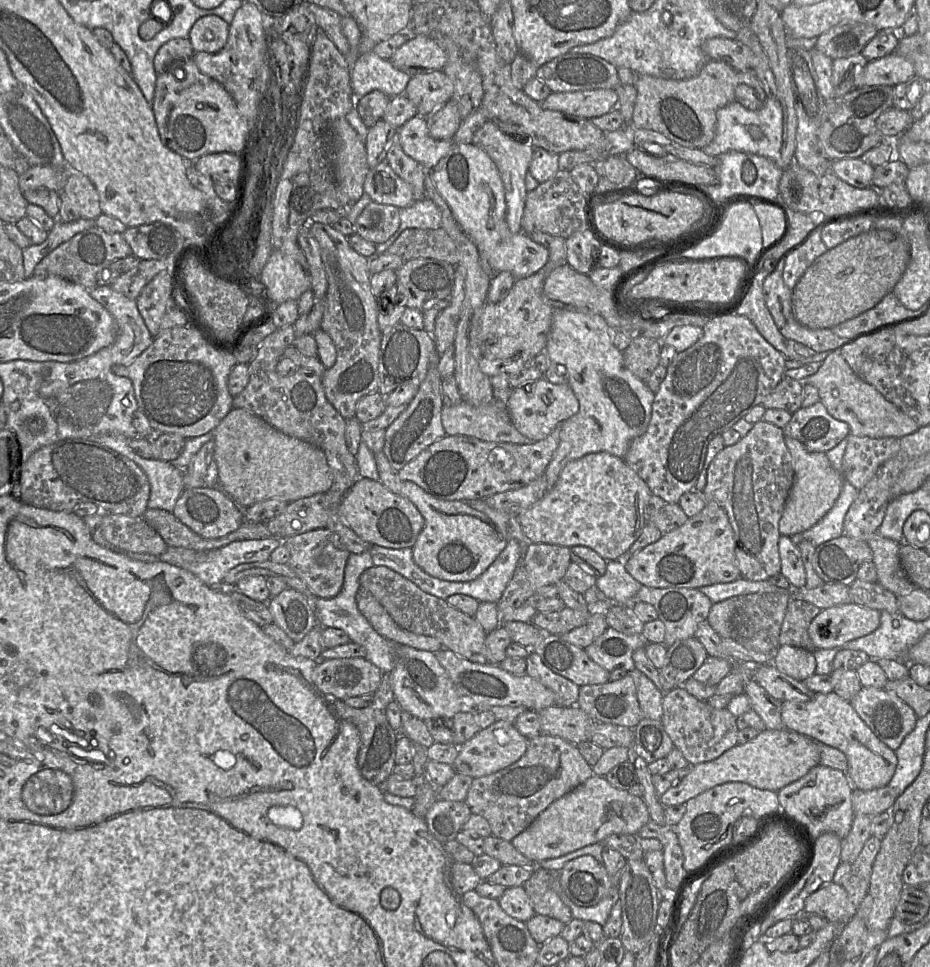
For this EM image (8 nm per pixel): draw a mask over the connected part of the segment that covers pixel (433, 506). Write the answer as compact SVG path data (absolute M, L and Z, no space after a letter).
M383 452L374 453L374 457L382 484L393 493L407 497L424 517L425 525L412 547L415 563L427 574L452 582L470 582L483 574L507 545L508 540L499 528L485 514L473 509L469 502L440 499L413 482L401 480Z

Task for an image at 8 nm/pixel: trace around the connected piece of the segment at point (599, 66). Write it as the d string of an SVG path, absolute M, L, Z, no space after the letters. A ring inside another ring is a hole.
M567 52L539 66L536 77L552 92L615 89L617 68L592 54Z

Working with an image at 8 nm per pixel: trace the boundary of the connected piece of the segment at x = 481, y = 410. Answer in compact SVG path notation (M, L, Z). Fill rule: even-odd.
M498 400L480 406L465 401L443 406L441 421L447 435L466 435L487 442L533 443L516 429L506 405Z

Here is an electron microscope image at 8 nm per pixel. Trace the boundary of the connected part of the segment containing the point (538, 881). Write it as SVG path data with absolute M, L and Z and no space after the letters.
M535 866L530 879L523 887L531 900L535 914L548 916L567 924L573 917L570 909L551 888L552 872L557 871Z

